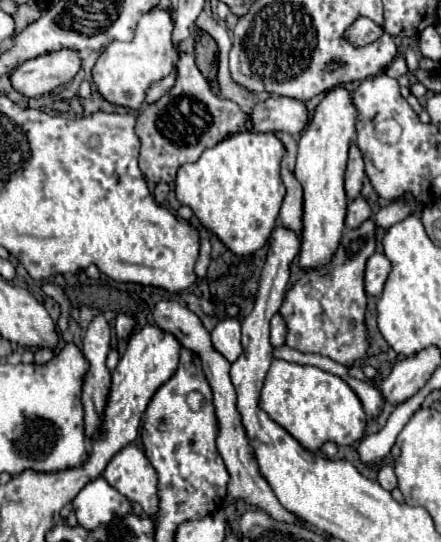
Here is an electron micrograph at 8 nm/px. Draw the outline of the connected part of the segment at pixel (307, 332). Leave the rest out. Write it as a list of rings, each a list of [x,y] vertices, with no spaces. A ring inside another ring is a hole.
[[[366,219],[356,229],[344,229],[342,243],[330,265],[320,271],[304,273],[288,291],[278,309],[286,323],[286,345],[302,353],[320,353],[336,363],[352,365],[366,355],[368,337],[364,325],[366,291],[364,269],[368,257],[376,251],[376,223]]]

